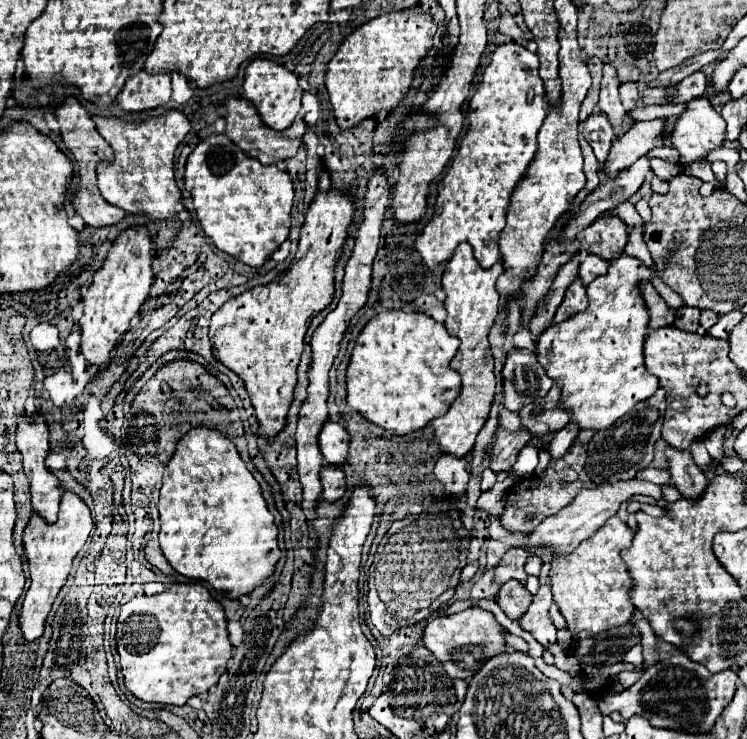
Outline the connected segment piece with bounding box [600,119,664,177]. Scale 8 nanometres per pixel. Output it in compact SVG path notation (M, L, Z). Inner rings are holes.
M664 119L636 121L630 131L626 131L622 137L616 137L610 149L610 157L604 169L600 169L600 175L614 177L618 169L626 169L626 165L632 165L634 161L638 161L638 157L648 155L652 147L662 145L660 141L662 125L664 125Z

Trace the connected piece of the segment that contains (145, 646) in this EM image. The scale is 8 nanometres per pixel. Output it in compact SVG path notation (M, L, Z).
M174 583L152 597L134 597L118 615L116 645L126 689L150 703L184 705L192 695L206 693L232 657L222 605L204 585Z

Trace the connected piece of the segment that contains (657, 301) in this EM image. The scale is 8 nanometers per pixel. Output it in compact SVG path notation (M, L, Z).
M640 281L638 287L640 287L640 293L646 301L648 311L650 311L650 327L658 329L658 327L664 327L664 325L672 325L674 323L674 311L658 295L658 291L652 287L652 283L650 281Z

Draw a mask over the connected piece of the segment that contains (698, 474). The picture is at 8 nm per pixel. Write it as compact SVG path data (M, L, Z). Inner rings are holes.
M666 445L664 455L668 459L670 479L676 485L676 489L684 497L690 497L690 499L700 497L708 485L708 479L702 473L702 469L694 463L690 451L678 451L678 449L670 449L670 445Z

